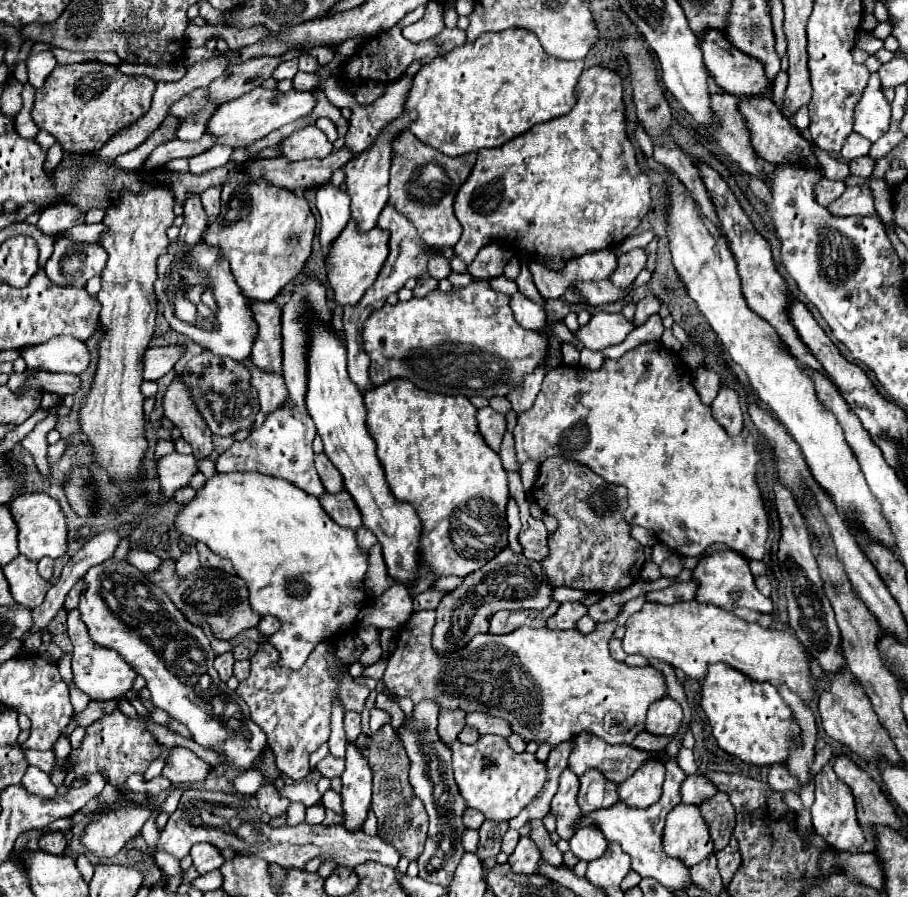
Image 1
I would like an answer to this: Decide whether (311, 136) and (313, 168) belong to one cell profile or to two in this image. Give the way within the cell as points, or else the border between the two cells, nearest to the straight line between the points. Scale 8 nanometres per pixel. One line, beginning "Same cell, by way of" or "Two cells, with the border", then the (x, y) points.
Two cells, with the border (281, 156), (286, 156), (286, 159), (289, 159), (290, 161), (324, 159), (324, 157), (329, 157), (334, 151)

